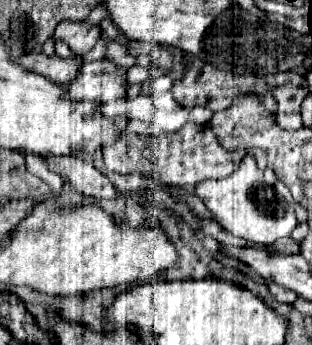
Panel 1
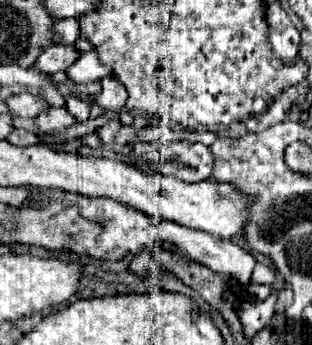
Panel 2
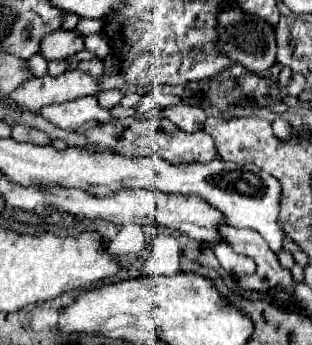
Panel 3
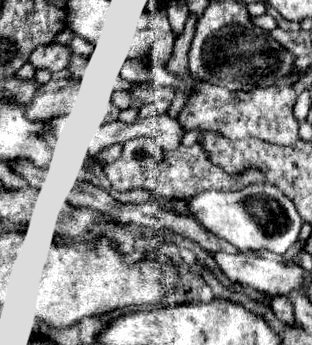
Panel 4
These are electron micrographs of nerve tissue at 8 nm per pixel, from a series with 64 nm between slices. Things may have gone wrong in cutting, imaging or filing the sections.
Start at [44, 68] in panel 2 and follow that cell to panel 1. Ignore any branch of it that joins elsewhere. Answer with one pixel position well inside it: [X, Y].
[81, 37]

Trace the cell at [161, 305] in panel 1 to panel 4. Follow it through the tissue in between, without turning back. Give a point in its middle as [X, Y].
[223, 344]

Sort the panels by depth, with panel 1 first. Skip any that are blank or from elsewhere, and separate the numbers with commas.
1, 4, 3, 2

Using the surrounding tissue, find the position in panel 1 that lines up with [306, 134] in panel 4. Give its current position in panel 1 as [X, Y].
[311, 120]

